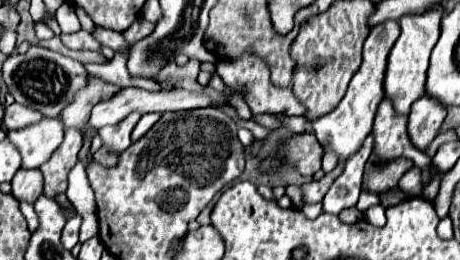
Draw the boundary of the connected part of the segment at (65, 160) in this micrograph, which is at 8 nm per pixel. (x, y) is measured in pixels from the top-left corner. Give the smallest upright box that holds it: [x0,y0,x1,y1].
[40,128,80,198]

